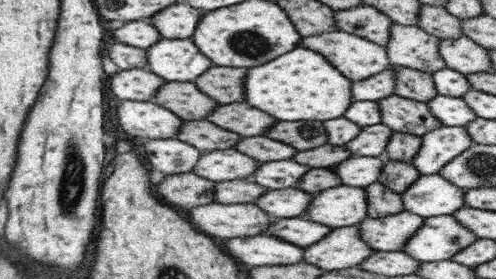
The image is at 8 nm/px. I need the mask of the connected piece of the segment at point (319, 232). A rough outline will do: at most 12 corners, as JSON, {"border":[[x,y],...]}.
{"border":[[303,217],[273,218],[265,234],[302,249],[331,227]]}

